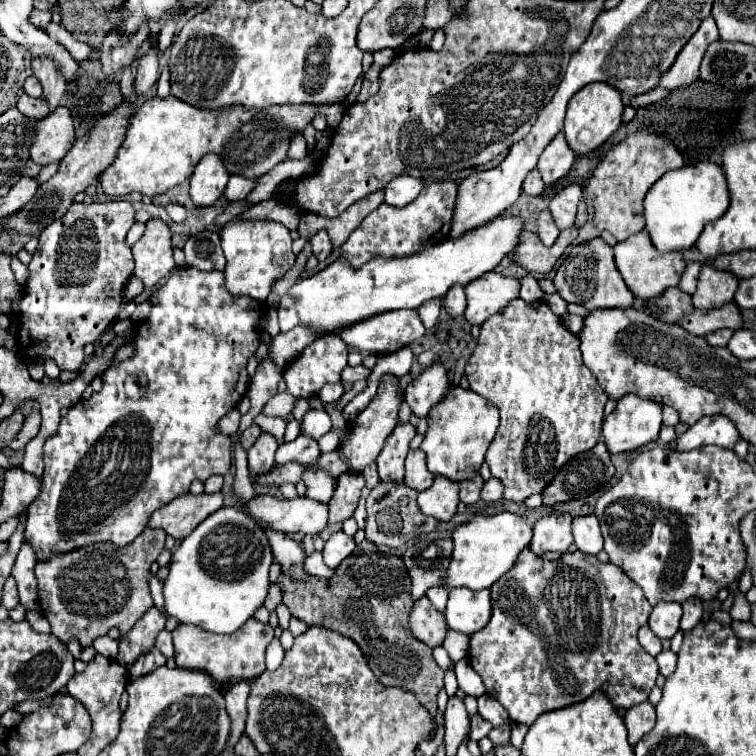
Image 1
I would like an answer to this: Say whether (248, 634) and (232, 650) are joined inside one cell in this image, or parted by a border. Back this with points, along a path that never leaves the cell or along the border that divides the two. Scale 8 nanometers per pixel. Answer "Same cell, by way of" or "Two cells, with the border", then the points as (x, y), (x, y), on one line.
Same cell, by way of (241, 644)

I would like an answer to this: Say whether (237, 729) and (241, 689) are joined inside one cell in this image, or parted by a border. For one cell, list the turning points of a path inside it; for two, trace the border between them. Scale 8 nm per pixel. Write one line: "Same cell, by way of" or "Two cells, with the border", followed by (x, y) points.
Same cell, by way of (235, 709)

